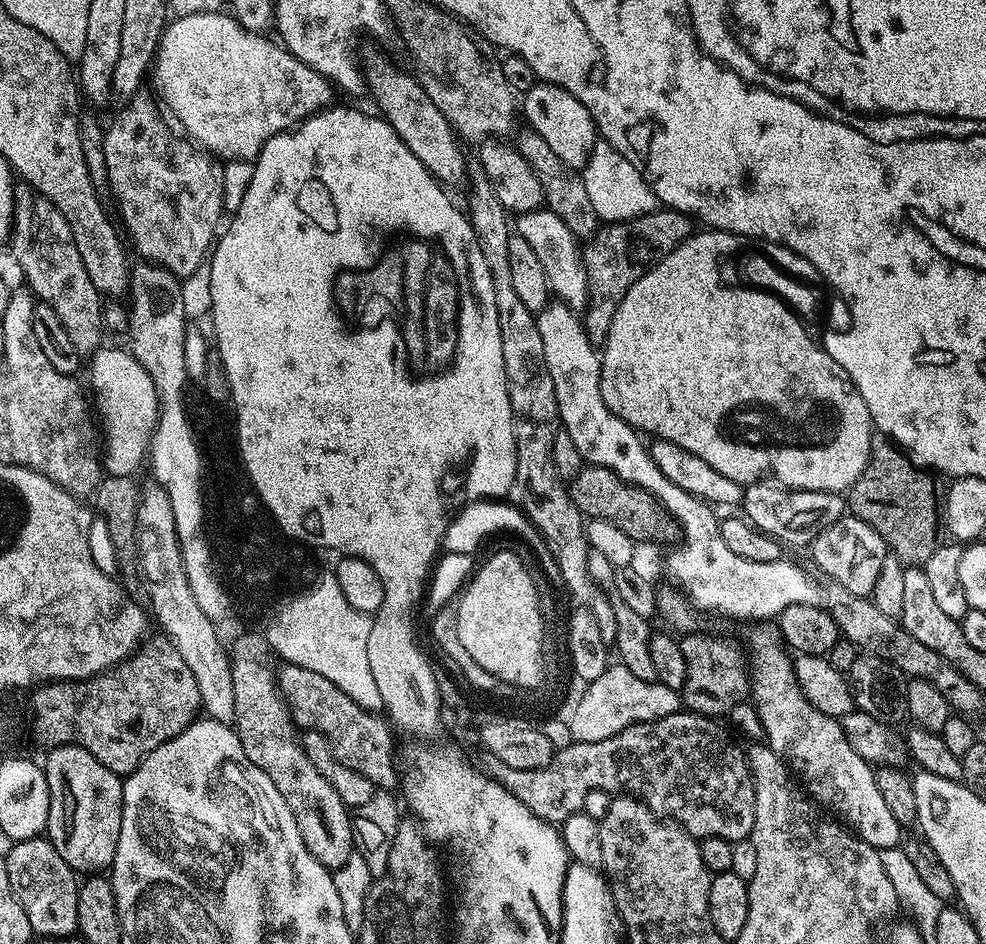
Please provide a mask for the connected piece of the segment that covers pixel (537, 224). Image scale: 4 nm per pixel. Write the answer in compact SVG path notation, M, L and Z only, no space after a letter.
M541 206L532 212L519 213L514 220L514 232L526 238L534 254L538 254L546 270L551 295L570 306L577 314L583 313L588 307L588 279L584 269L582 244L574 234L570 234L566 222L562 222L562 218L558 218L558 214L554 214L548 207Z

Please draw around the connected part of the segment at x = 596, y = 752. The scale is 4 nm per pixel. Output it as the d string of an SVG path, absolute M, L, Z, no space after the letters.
M679 710L657 720L642 721L626 726L613 737L600 742L573 742L559 749L552 761L538 770L514 770L498 758L485 755L483 771L503 788L510 790L518 802L522 802L538 818L547 824L561 825L570 814L584 807L584 795L590 790L606 790L613 794L627 794L643 800L655 814L677 824L697 838L717 836L730 841L747 840L754 826L754 778L748 765L745 749L739 748L728 737L729 729L723 728L711 716L699 716L697 712Z

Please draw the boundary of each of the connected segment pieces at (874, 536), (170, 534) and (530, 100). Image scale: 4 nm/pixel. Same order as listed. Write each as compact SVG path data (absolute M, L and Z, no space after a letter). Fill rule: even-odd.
M845 514L826 525L812 539L810 551L813 562L829 576L827 579L831 583L846 586L846 590L855 596L867 597L871 597L874 581L882 570L882 562L890 554L878 530L874 530L874 526L866 526L866 522L851 514Z
M159 486L144 488L140 493L140 505L136 511L137 540L135 542L134 557L138 566L145 594L150 598L148 606L167 639L182 655L186 666L194 674L195 684L198 686L200 703L209 719L222 721L231 725L234 714L234 682L233 670L229 651L223 646L215 621L206 617L199 609L198 602L190 593L189 582L185 568L181 562L180 544L177 538L177 527L174 526L173 507L170 498Z
M538 82L529 92L523 93L522 116L528 119L527 127L538 133L542 142L550 145L550 150L562 158L567 168L583 169L594 150L598 133L590 110L586 110L586 106L582 106L574 94L562 90L556 84Z

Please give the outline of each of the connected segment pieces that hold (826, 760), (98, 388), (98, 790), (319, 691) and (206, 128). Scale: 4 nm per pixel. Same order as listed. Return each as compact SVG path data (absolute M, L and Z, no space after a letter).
M768 622L757 623L753 628L756 629L748 636L749 653L747 652L750 657L750 696L764 727L764 740L768 747L773 748L779 756L784 757L785 761L791 762L793 765L795 765L794 763L804 764L800 768L801 777L799 776L799 779L802 781L807 795L813 801L823 805L825 809L828 807L829 813L837 812L837 814L832 814L839 817L849 829L855 830L860 839L867 842L871 848L879 850L897 847L901 843L902 825L894 818L894 814L890 814L886 801L882 799L882 793L878 791L878 786L874 782L873 765L862 759L858 750L854 746L850 746L850 742L846 742L844 727L840 725L839 719L822 714L822 710L814 707L802 694L796 681L793 661L782 643L777 629Z
M101 346L92 353L90 363L88 380L92 383L94 408L95 411L96 408L100 411L100 420L104 423L102 448L106 453L107 475L132 476L133 469L150 452L152 431L156 429L156 415L160 413L160 398L156 395L156 387L150 374L146 374L144 367L132 357L127 347Z
M63 744L51 749L47 755L42 760L46 782L50 788L50 818L46 839L77 874L100 874L111 869L114 854L118 850L118 834L122 834L124 780L117 773L102 766L102 762L98 762L98 758L90 754L90 750L77 744Z
M285 663L283 667L278 672L278 683L295 724L304 730L313 728L321 732L330 742L332 752L346 766L350 766L350 770L358 770L358 774L370 778L377 789L391 789L398 776L392 773L393 729L389 721L383 715L367 712L358 706L358 702L354 702L350 694L338 690L330 678L322 678L322 674L306 670L306 666Z
M188 12L165 27L150 69L151 87L159 99L164 99L165 106L172 108L177 122L184 127L183 135L193 144L224 162L255 161L270 138L329 107L334 86L287 48L267 40L267 35L243 28L235 16L224 12Z

